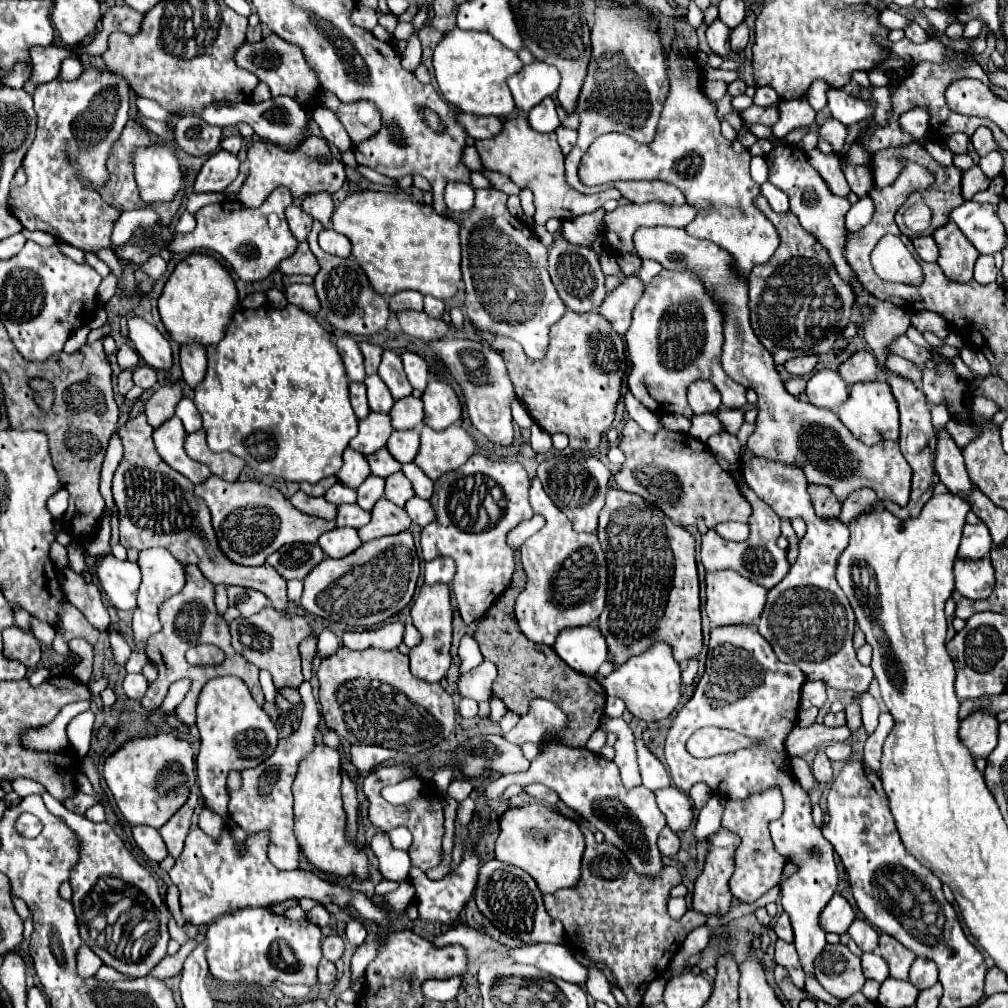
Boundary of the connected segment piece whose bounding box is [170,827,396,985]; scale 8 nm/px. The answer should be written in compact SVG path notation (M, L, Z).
M194 827L190 835L186 837L186 847L182 855L176 859L176 865L170 871L172 883L180 889L180 911L186 923L190 925L210 925L222 915L230 915L234 911L240 911L244 907L270 907L274 903L284 903L288 899L314 899L316 903L328 905L336 903L340 907L354 907L364 919L372 921L378 927L378 939L374 943L362 943L350 961L350 973L352 973L352 985L358 981L358 977L364 975L370 959L376 957L376 951L386 943L388 931L394 925L394 915L386 909L386 903L374 903L364 895L362 891L352 891L350 887L340 887L334 883L328 883L314 875L312 871L296 869L296 871L280 871L272 865L268 859L268 831L262 831L260 835L250 835L242 841L242 849L238 841L232 837L230 829L224 829L218 839L212 839L206 835L200 827Z

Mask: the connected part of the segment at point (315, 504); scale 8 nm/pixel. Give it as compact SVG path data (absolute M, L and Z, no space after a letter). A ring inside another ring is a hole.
M296 491L290 497L290 501L298 511L312 517L320 517L320 519L334 519L338 511L338 507L328 503L324 497L308 497L304 491Z

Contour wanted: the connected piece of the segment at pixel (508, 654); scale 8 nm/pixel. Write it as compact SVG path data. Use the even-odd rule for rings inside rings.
M518 569L512 577L508 591L504 591L504 595L500 595L496 603L492 603L492 607L484 615L484 621L478 625L474 633L474 639L478 641L484 659L490 659L498 667L498 677L492 685L492 691L506 703L510 711L518 715L526 715L530 701L538 697L556 703L568 715L568 725L562 731L558 731L554 739L568 747L584 747L588 737L600 725L600 717L604 715L606 693L594 677L588 677L568 667L554 653L552 647L532 643L530 639L524 637L514 617L514 603L520 591L524 591L524 583L526 575L522 569Z

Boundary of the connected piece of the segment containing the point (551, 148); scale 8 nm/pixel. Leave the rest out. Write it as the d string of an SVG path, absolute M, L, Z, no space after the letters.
M522 115L506 119L498 135L490 139L478 139L476 149L480 153L480 159L486 171L498 171L510 177L518 187L528 187L534 193L534 205L536 205L534 223L536 225L546 225L548 219L570 221L578 215L594 213L608 199L620 199L616 189L608 189L596 195L582 195L576 189L572 189L564 181L564 153L560 151L560 145L556 143L556 133L534 131L528 119Z

